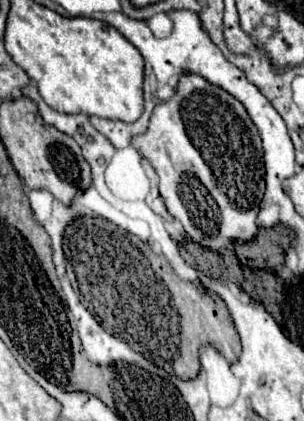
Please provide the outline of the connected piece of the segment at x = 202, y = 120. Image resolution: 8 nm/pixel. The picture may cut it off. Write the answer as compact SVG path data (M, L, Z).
M182 75L176 95L156 105L148 131L134 137L132 145L156 169L160 177L160 197L164 199L168 213L182 223L188 239L218 255L226 255L232 251L234 241L248 243L256 237L256 215L264 197L262 141L244 105L230 93L208 83L200 75Z

